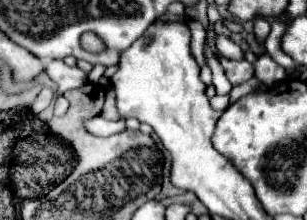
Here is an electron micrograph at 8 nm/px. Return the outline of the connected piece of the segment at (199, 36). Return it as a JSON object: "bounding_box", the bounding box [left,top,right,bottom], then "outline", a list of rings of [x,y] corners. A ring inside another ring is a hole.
{"bounding_box":[187,21,207,67],"outline":[[[189,21],[187,23],[191,27],[191,53],[195,57],[195,61],[199,63],[199,67],[207,65],[205,59],[205,29],[199,21]]]}

